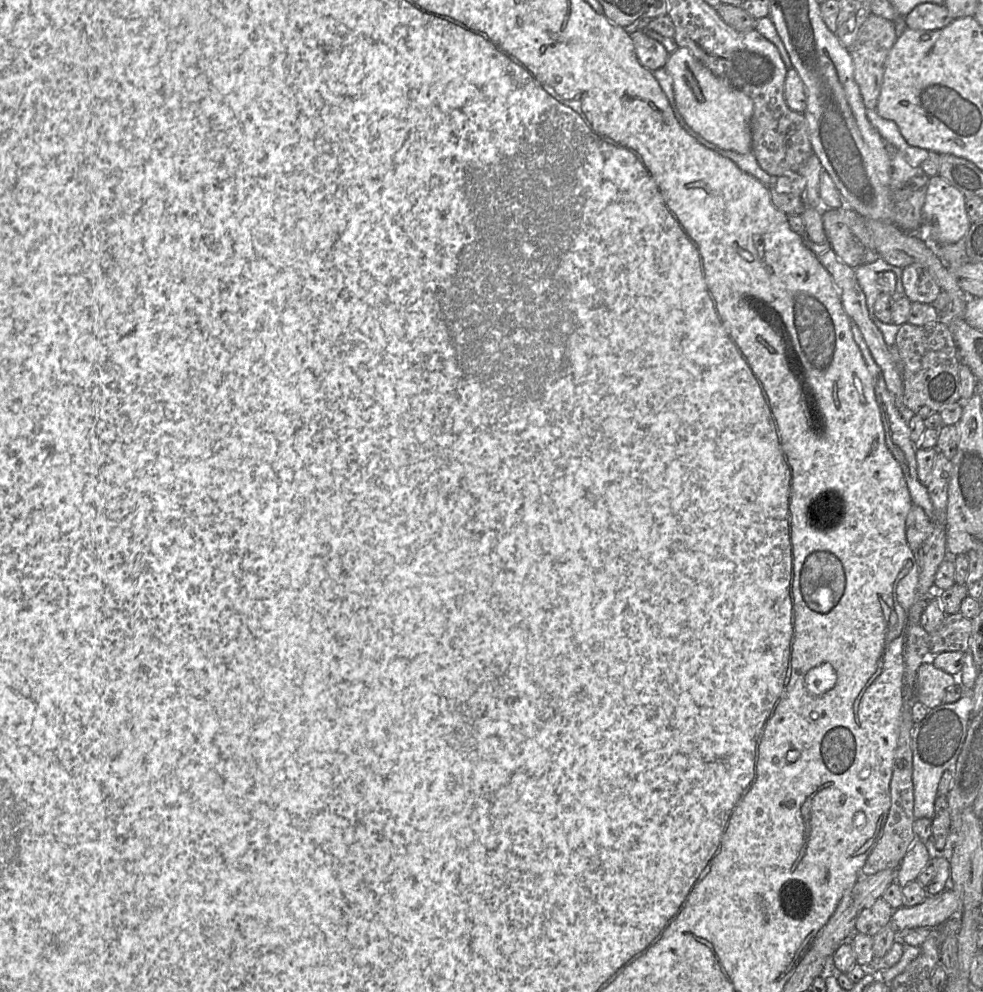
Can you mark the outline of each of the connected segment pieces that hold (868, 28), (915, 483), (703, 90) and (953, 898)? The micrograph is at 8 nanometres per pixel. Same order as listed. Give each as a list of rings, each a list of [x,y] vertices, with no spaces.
[[[870,13],[860,27],[855,42],[850,49],[847,49],[854,64],[854,79],[859,86],[864,105],[867,109],[875,109],[877,107],[885,62],[896,39],[894,23]]]
[[[851,320],[850,326],[854,340],[859,346],[859,349],[863,355],[867,368],[872,377],[874,393],[877,404],[879,406],[882,424],[885,432],[886,445],[902,469],[913,505],[917,505],[921,507],[925,511],[927,516],[933,521],[935,513],[931,499],[927,491],[927,487],[924,486],[919,481],[917,475],[917,461],[916,461],[917,446],[914,445],[914,443],[910,439],[910,427],[908,425],[909,414],[905,412],[906,410],[900,410],[896,406],[894,397],[887,389],[883,373],[880,367],[876,364],[875,360],[873,359],[873,356],[857,324],[853,320]]]
[[[678,47],[673,53],[669,54],[665,69],[673,79],[674,98],[678,111],[695,132],[721,149],[739,154],[752,152],[753,101],[750,97],[724,79],[714,75],[693,56],[688,48]]]
[[[951,888],[928,896],[915,906],[893,910],[891,924],[896,933],[914,927],[936,927],[961,910],[961,899]]]

